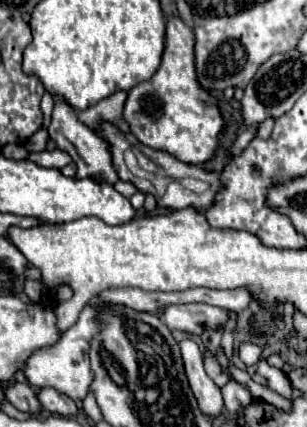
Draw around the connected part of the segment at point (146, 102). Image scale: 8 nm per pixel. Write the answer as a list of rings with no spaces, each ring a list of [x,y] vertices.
[[[165,16],[165,50],[161,66],[147,82],[129,90],[123,118],[131,126],[131,134],[145,146],[165,150],[181,162],[201,164],[213,156],[217,136],[223,130],[223,116],[217,100],[197,86],[193,58],[193,30],[177,16]]]

